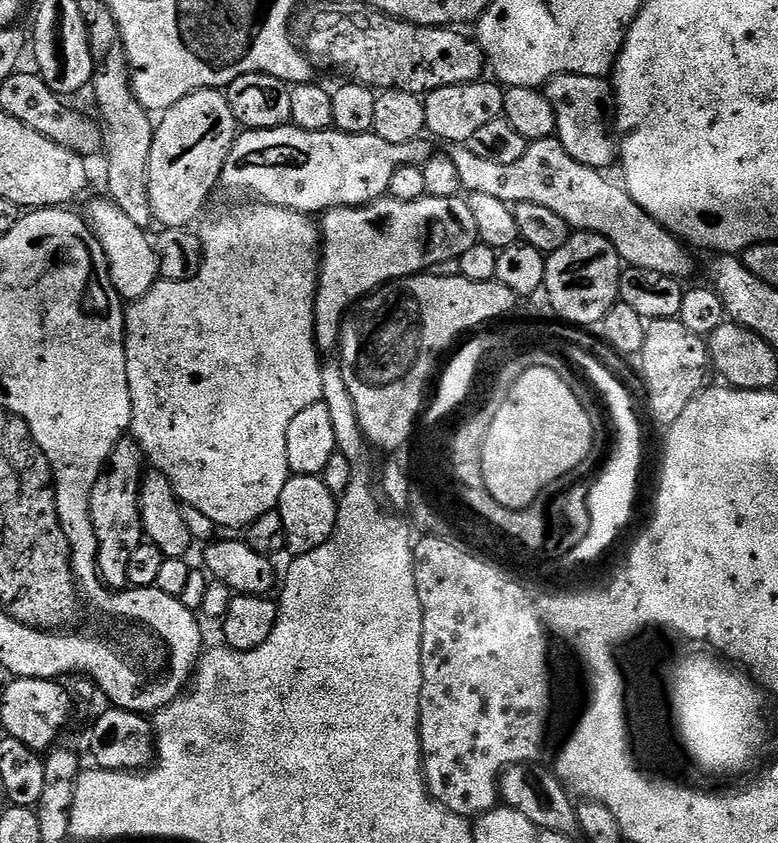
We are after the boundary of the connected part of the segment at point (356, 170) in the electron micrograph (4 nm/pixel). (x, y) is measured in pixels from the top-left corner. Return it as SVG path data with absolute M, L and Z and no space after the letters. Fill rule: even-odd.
M295 126L282 128L254 128L244 130L237 135L234 146L226 158L226 166L220 175L220 184L228 188L241 188L249 192L259 203L272 204L275 208L289 208L292 212L305 214L323 214L330 208L357 208L369 204L371 200L379 200L387 193L390 178L407 164L423 165L434 148L421 138L409 144L386 142L386 138L378 138L372 132L366 134L346 134L329 130L327 132L311 132Z

